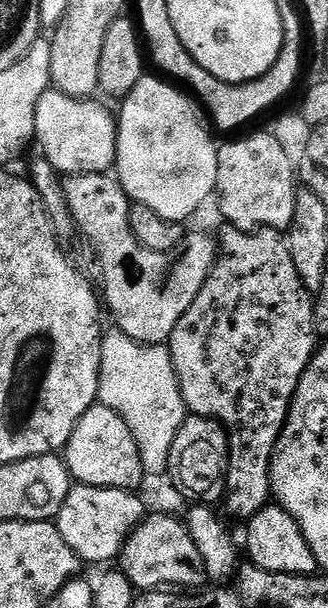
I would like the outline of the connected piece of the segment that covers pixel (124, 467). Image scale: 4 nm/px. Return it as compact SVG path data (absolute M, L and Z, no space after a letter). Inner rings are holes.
M101 402L94 403L87 413L83 413L83 417L79 417L79 425L75 425L75 433L71 433L67 441L63 458L70 476L77 483L92 487L137 491L146 474L139 446L127 422Z

